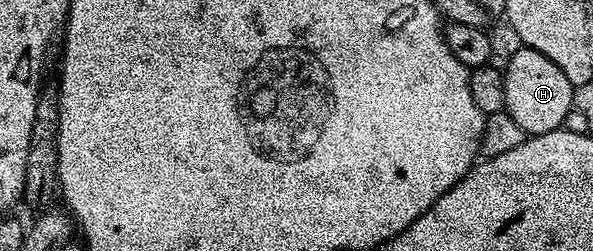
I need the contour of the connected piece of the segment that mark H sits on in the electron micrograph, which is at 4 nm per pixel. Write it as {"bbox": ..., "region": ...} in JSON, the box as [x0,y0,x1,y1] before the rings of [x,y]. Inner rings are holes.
{"bbox":[503,48,574,135],"region":[[[519,48],[508,58],[508,67],[503,67],[504,109],[525,135],[545,134],[563,127],[566,114],[574,108],[574,88],[566,80],[566,72],[554,64],[542,52]]]}

